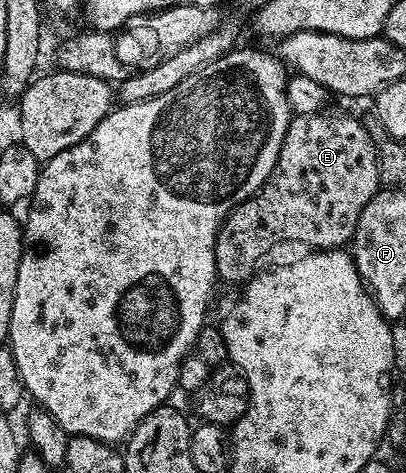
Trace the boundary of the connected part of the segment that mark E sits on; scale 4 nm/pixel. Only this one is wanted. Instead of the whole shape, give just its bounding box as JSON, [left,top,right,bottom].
[215,111,381,283]

